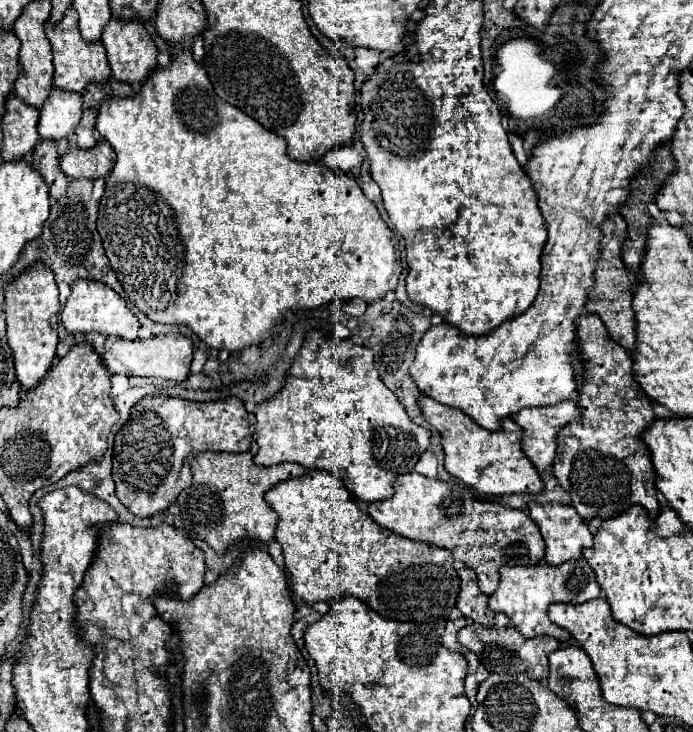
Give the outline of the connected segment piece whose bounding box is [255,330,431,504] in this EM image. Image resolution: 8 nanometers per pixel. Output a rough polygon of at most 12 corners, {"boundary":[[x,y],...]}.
{"boundary":[[307,334],[255,464],[393,496],[429,448],[373,352]]}

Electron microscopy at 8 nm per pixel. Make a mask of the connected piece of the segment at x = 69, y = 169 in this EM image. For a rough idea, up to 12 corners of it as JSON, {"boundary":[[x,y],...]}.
{"boundary":[[107,142],[91,150],[69,150],[61,158],[65,176],[107,178],[115,152]]}

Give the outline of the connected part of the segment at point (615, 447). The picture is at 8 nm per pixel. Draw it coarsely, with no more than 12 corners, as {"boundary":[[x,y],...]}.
{"boundary":[[599,316],[575,324],[581,422],[553,472],[583,520],[657,496],[657,416]]}

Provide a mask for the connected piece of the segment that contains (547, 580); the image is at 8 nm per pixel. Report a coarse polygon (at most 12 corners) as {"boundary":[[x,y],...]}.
{"boundary":[[585,560],[503,566],[489,608],[525,636],[571,640],[553,602],[601,594]]}

